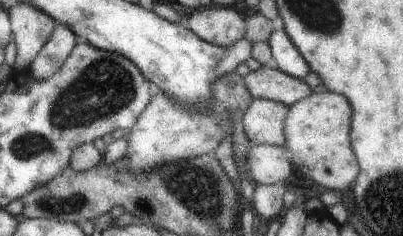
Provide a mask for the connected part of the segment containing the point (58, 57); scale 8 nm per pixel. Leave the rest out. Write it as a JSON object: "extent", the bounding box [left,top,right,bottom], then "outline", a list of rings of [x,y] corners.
{"extent":[27,22,75,81],"outline":[[[56,22],[48,40],[44,42],[32,63],[27,67],[30,76],[40,81],[50,78],[60,68],[75,44],[74,32],[68,30],[68,26]]]}

